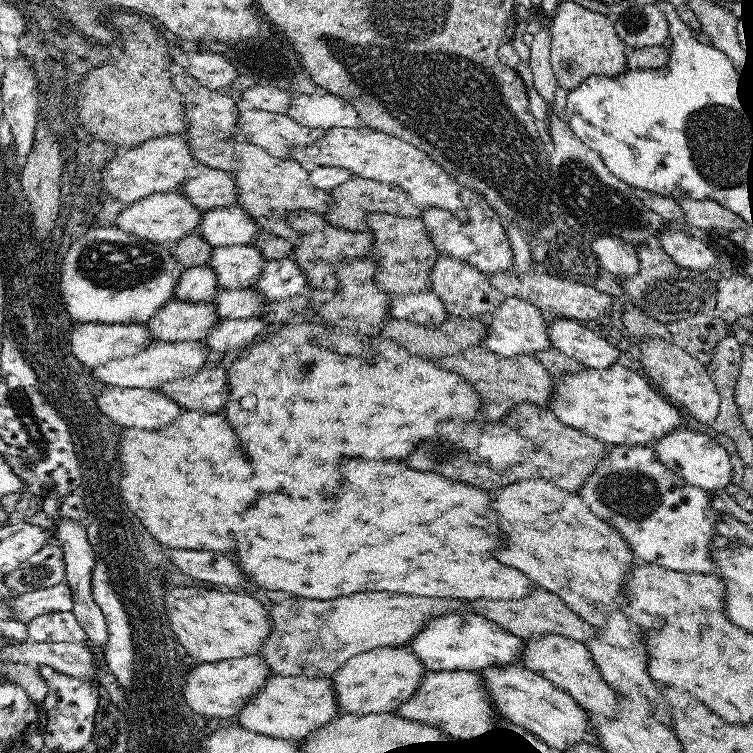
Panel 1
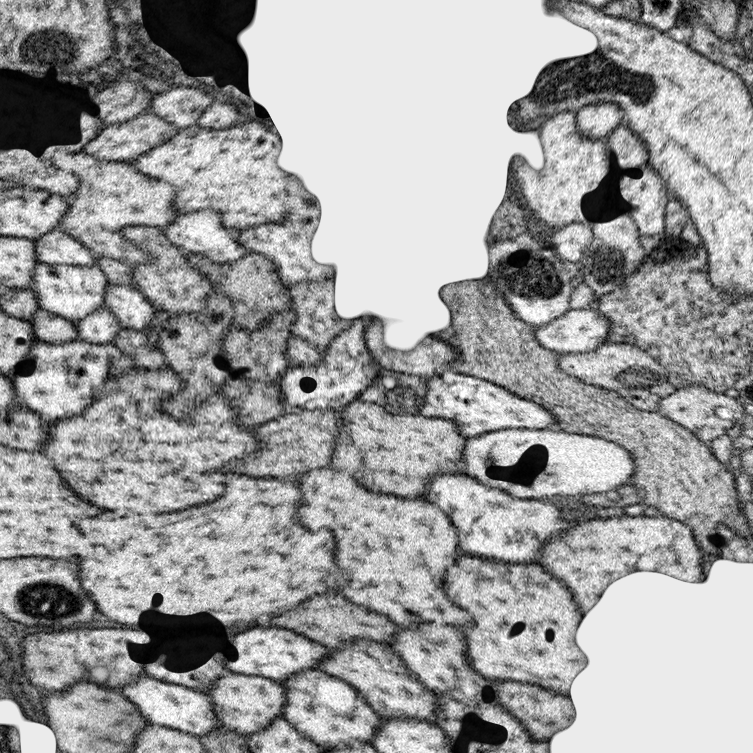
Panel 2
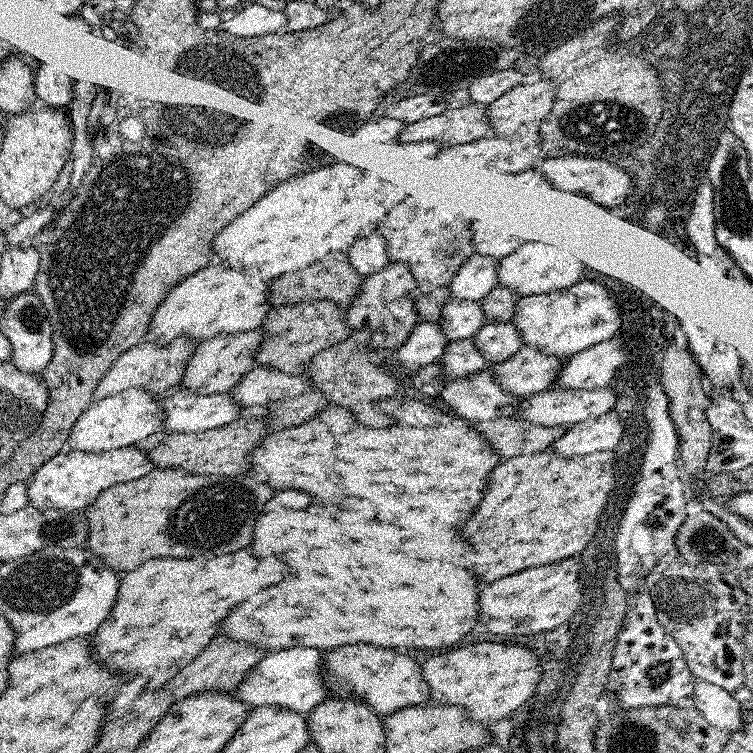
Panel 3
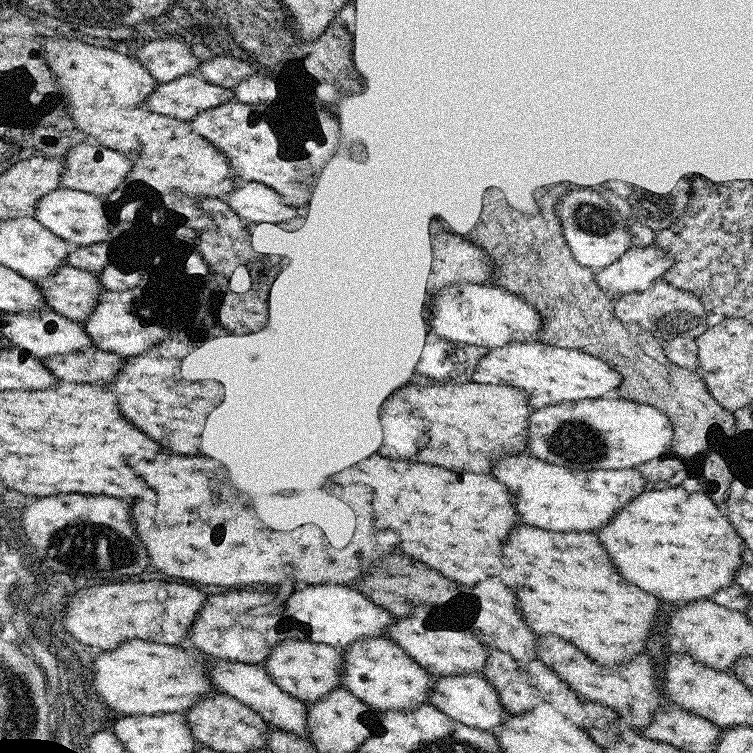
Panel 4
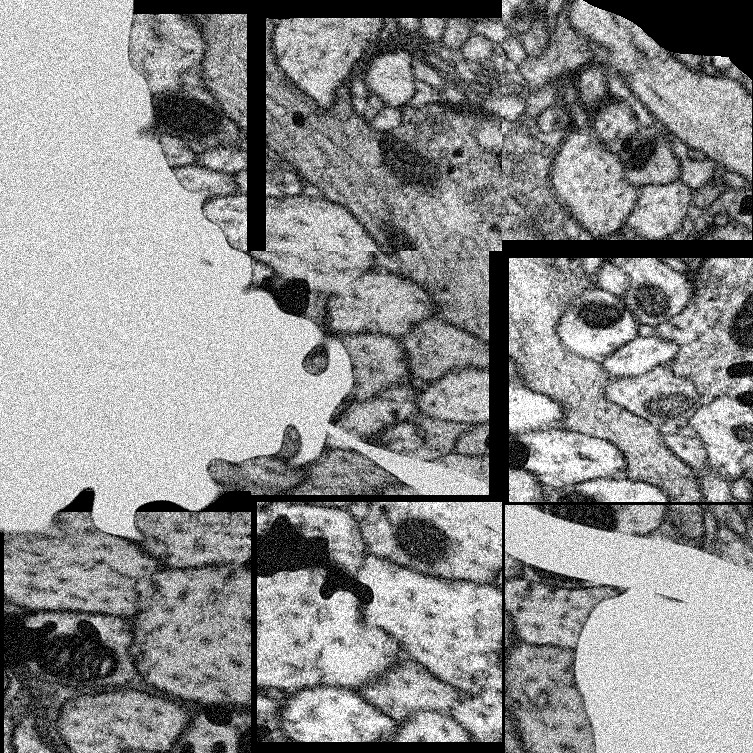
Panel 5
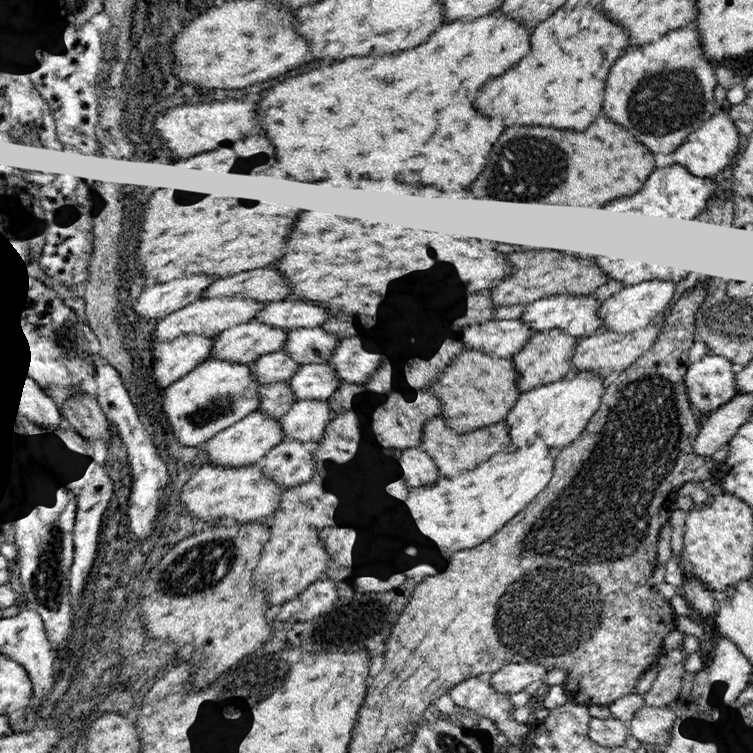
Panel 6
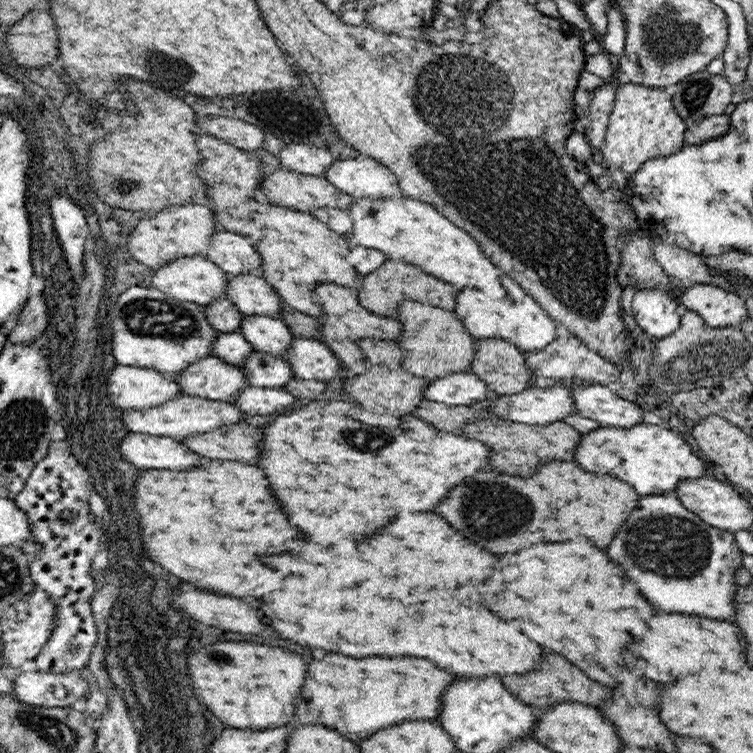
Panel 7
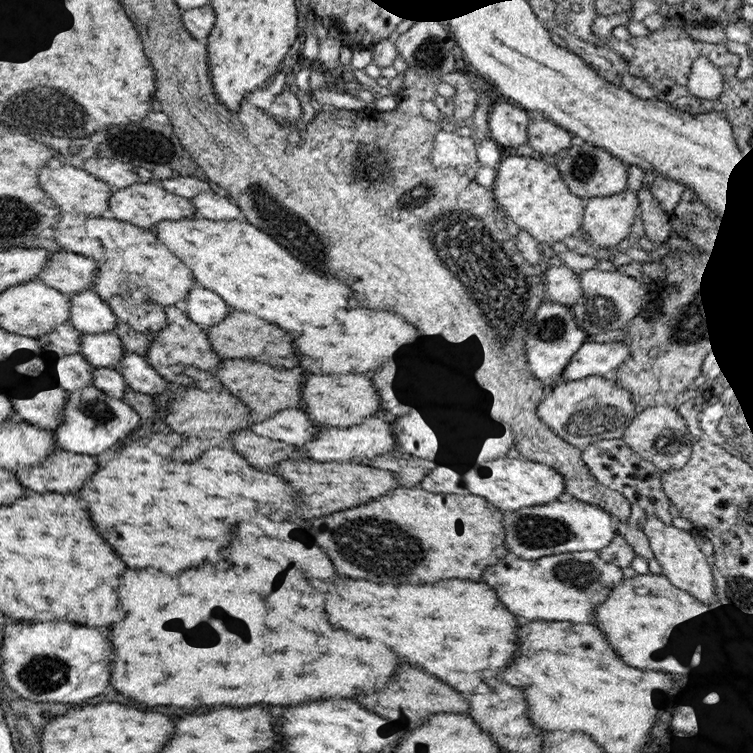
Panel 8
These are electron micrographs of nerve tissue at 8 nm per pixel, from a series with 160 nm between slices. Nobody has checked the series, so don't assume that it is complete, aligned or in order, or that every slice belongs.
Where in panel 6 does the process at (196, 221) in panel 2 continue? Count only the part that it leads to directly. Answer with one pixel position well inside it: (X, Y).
(417, 466)

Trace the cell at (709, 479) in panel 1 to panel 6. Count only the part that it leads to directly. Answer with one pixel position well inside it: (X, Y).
(704, 153)

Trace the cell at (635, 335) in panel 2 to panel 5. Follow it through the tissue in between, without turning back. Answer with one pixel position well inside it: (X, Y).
(752, 303)

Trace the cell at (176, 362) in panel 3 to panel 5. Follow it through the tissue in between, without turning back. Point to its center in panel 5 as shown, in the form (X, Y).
(435, 349)

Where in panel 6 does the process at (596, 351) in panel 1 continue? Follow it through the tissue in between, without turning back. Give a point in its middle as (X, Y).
(630, 311)

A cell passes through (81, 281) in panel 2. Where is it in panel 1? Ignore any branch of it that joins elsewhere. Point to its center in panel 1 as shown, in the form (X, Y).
(239, 266)

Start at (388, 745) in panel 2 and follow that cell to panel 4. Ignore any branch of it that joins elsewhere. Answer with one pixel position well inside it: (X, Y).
(470, 699)

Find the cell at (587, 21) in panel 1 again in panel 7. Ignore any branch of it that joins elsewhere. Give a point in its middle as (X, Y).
(644, 125)

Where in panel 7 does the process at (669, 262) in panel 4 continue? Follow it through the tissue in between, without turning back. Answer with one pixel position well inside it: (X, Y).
(718, 308)

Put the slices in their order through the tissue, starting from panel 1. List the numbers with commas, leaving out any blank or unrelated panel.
1, 7, 6, 3, 8, 5, 4, 2

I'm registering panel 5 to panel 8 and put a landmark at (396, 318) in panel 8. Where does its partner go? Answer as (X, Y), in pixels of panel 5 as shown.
(450, 293)

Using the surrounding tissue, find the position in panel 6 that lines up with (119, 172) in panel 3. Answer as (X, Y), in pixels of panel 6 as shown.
(622, 535)

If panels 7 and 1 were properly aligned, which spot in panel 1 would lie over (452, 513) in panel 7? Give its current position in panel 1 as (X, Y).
(389, 449)

